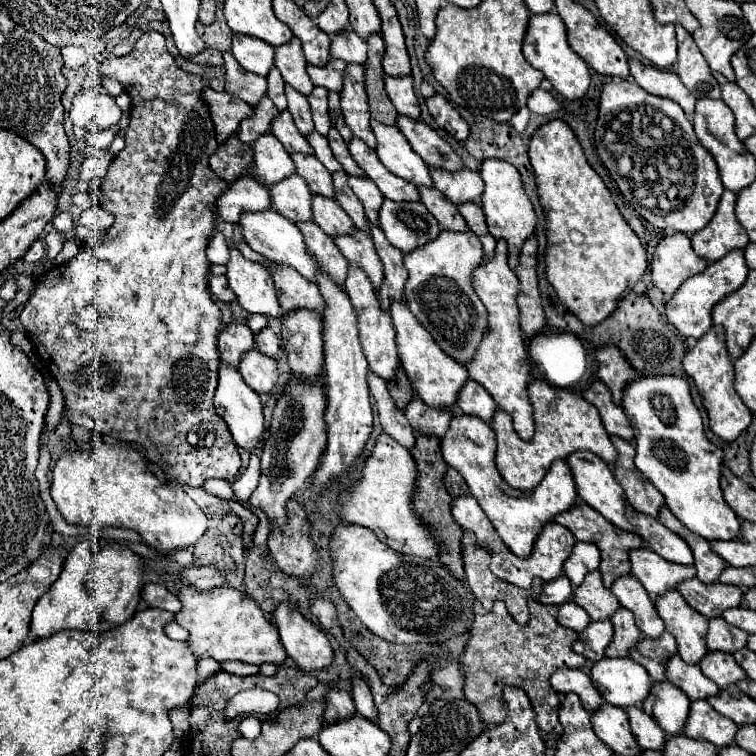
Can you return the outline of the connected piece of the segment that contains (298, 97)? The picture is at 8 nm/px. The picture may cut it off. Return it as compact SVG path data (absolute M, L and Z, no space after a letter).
M289 84L285 86L285 94L287 94L287 102L289 102L289 112L293 114L295 126L299 128L299 132L303 136L307 136L309 132L313 132L313 122L311 122L311 108L307 98L297 92L295 88L291 88Z

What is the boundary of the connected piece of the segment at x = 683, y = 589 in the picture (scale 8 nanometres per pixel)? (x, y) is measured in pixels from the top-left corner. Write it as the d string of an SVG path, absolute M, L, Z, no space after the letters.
M689 578L685 582L677 584L677 592L691 604L697 612L701 612L705 618L717 618L727 608L739 606L743 592L739 586L733 584L703 584L699 578Z

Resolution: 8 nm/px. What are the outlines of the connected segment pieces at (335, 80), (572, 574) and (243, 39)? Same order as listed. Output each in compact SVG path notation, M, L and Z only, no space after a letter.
M329 60L325 66L313 66L307 64L307 74L313 80L315 86L323 86L327 90L333 92L341 92L343 88L343 70L345 70L347 62L343 60Z
M577 542L573 546L573 552L563 564L563 574L575 586L579 586L579 582L583 582L583 574L587 574L587 570L597 568L599 568L599 548L591 546L589 542Z
M233 32L233 46L231 52L235 60L253 74L267 76L269 68L273 66L273 46L259 40L251 38L249 34L235 34Z

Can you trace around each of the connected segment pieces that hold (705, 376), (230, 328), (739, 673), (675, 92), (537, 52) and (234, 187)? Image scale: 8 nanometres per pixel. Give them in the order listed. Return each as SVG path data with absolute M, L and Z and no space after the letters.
M711 326L707 334L703 334L697 344L685 354L683 368L687 376L693 378L703 406L709 416L709 428L725 442L733 442L749 424L751 424L751 410L743 404L739 394L733 388L733 360L727 352L725 338L719 326Z
M231 322L227 324L219 336L217 336L217 348L219 354L225 362L231 362L231 366L239 366L241 356L253 348L253 332L249 330L247 324L239 324L239 322Z
M709 650L701 662L699 668L707 678L711 678L719 688L725 688L729 684L735 684L743 680L747 674L743 674L743 668L735 662L735 658L721 650Z
M629 60L629 70L633 80L647 90L653 96L663 96L669 100L675 100L687 114L687 118L693 118L695 110L695 96L683 86L679 76L669 70L659 70L655 66L645 66L639 60Z
M555 12L531 14L529 28L527 28L527 34L525 34L525 40L523 40L523 56L533 68L537 68L545 74L545 78L553 84L553 88L561 96L575 100L575 98L581 98L587 92L589 82L591 82L589 66L577 54L571 54L571 48L567 46L563 20Z
M249 174L237 178L219 198L217 198L217 212L225 222L237 224L241 212L261 212L271 206L269 188L259 184Z

